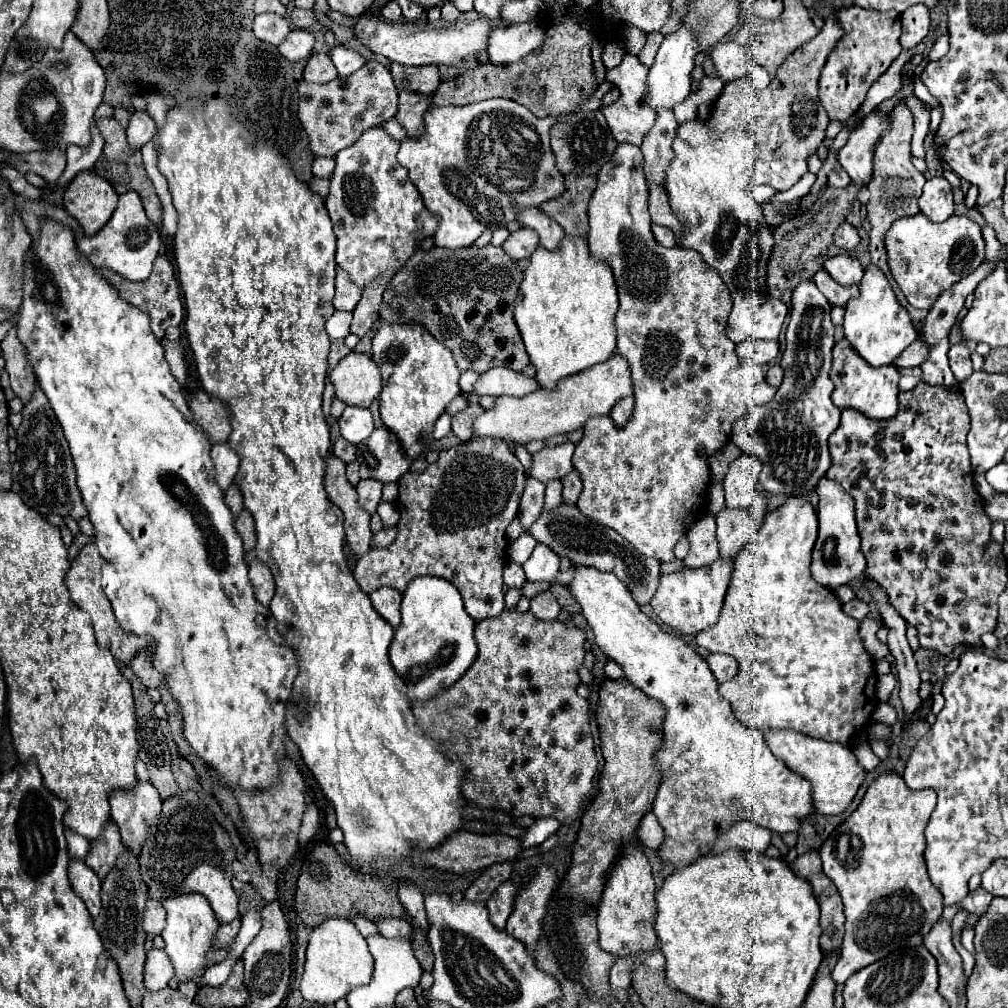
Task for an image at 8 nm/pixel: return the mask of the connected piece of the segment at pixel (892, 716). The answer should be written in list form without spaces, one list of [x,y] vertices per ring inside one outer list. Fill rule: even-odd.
[[[880,703],[873,711],[872,719],[888,725],[894,725],[898,720],[896,710],[888,703]]]

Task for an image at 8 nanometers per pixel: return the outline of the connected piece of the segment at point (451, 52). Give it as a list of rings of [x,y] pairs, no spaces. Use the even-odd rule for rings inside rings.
[[[468,11],[462,13],[454,23],[438,23],[438,29],[428,23],[426,19],[422,21],[404,21],[404,23],[386,23],[372,19],[368,15],[362,15],[358,25],[356,25],[356,35],[360,41],[374,53],[382,53],[386,59],[396,61],[400,65],[446,65],[446,67],[458,67],[470,59],[480,61],[482,55],[488,55],[490,47],[490,35],[498,25],[492,25],[490,19],[478,15],[478,11]]]

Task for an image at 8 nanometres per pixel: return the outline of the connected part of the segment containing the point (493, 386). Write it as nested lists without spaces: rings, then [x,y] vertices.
[[[494,367],[486,373],[482,373],[480,379],[474,383],[476,395],[494,395],[494,397],[498,397],[498,395],[522,397],[536,389],[538,389],[536,379],[530,379],[524,373],[512,371],[508,367]]]

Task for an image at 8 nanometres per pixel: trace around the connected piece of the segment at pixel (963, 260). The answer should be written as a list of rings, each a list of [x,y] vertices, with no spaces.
[[[922,213],[900,217],[884,237],[888,267],[894,281],[916,309],[930,309],[932,303],[958,279],[964,279],[984,261],[984,237],[980,225],[966,215],[952,215],[944,223],[932,223]]]

